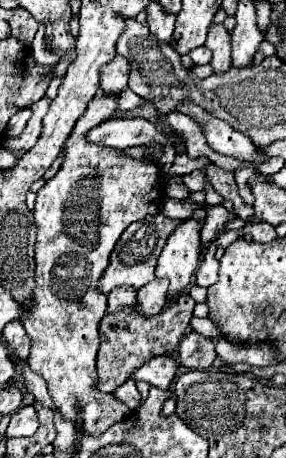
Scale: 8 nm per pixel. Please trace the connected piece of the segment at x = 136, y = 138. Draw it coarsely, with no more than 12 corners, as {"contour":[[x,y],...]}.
{"contour":[[121,116],[91,130],[87,140],[123,150],[164,146],[171,138],[143,118]]}

